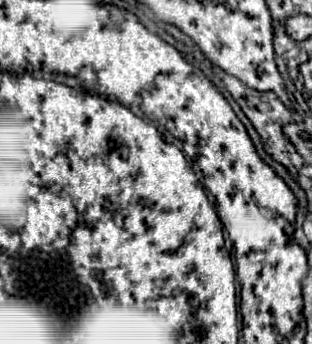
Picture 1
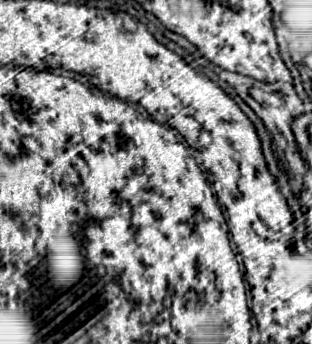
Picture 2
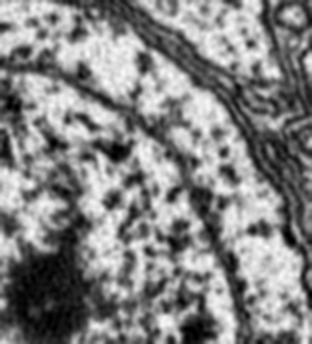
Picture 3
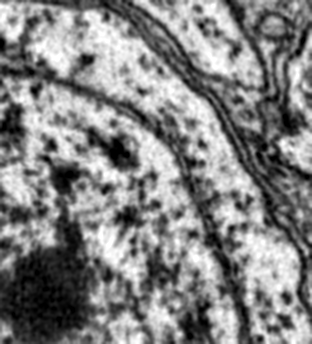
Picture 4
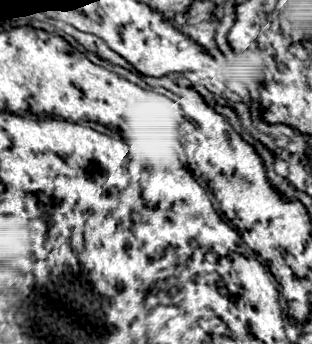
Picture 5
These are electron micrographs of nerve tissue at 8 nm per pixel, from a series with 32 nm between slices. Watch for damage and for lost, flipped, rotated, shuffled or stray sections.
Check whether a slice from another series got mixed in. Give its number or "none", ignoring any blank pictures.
none

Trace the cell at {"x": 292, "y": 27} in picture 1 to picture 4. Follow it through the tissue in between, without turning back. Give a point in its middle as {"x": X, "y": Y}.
{"x": 274, "y": 27}

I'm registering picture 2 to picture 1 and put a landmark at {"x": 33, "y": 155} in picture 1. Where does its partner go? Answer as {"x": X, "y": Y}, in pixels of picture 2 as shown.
{"x": 48, "y": 142}

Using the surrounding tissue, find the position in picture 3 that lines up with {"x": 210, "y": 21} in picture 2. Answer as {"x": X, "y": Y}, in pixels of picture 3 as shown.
{"x": 210, "y": 18}

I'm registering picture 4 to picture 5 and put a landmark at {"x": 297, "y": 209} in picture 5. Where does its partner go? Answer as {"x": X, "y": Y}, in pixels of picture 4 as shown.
{"x": 292, "y": 258}

